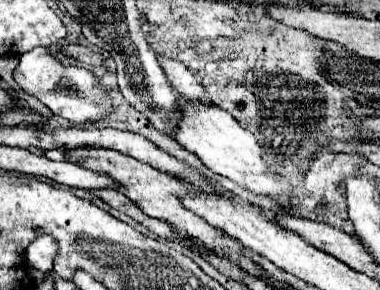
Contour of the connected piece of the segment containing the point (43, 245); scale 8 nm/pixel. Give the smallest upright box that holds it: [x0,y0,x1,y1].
[26,234,58,272]

